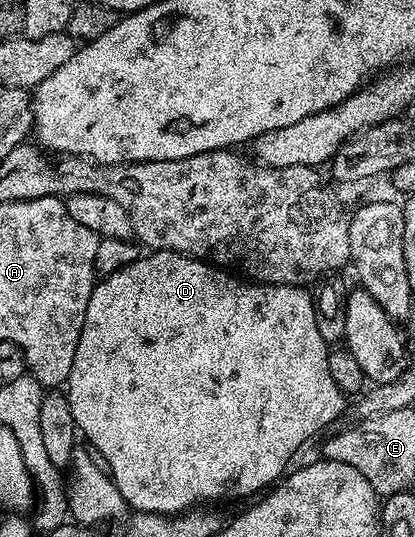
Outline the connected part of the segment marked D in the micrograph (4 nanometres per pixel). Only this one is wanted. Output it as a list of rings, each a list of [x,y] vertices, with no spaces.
[[[152,250],[130,262],[130,266],[122,266],[122,270],[103,277],[92,289],[78,350],[74,350],[66,397],[79,435],[91,445],[95,455],[106,465],[122,498],[133,513],[153,512],[175,516],[204,502],[200,500],[236,500],[239,496],[261,493],[285,475],[289,467],[288,459],[307,440],[314,439],[323,428],[331,429],[331,424],[339,416],[345,415],[346,410],[342,404],[340,407],[340,399],[346,393],[330,378],[330,346],[322,340],[315,322],[313,293],[304,286],[245,282],[243,279],[235,280],[231,275],[231,271],[206,260],[196,260],[180,252]]]

